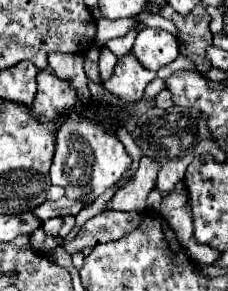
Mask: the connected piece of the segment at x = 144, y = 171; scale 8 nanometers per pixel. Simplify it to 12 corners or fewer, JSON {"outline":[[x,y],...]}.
{"outline":[[142,157],[136,175],[104,205],[144,211],[156,183],[154,161]]}

